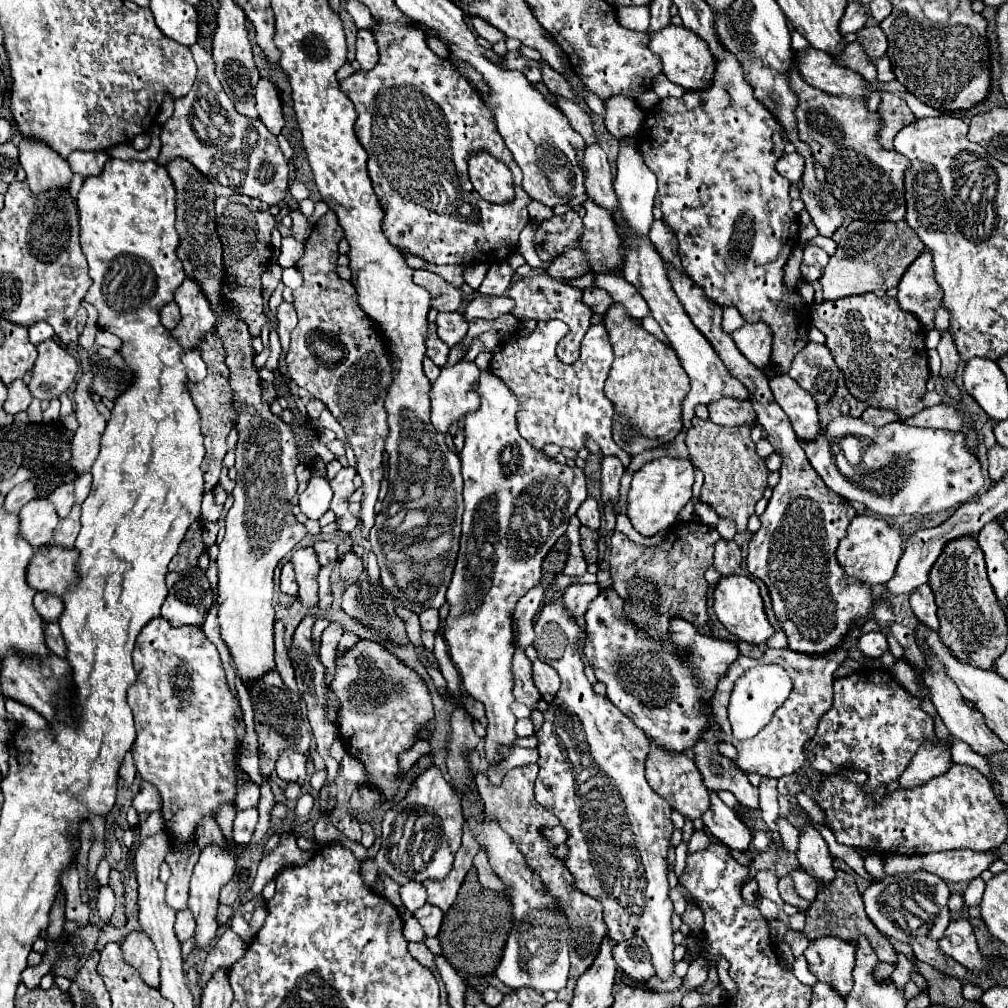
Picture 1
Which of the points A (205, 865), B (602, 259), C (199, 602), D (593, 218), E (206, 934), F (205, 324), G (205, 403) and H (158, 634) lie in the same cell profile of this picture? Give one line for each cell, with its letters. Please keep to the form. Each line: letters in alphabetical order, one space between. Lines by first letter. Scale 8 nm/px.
A E
B D
C
F
G
H

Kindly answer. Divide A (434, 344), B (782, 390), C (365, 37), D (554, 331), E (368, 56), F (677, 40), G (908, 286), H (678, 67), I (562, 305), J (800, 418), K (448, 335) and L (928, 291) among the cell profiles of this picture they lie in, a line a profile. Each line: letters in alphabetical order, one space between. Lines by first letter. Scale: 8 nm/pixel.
A
B J
C E
D
F H
G L
I
K

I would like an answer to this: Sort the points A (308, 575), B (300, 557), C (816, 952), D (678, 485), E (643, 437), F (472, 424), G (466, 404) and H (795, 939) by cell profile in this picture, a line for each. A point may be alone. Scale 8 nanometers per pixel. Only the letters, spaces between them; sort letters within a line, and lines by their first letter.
A B
C
D
E
F
G
H

